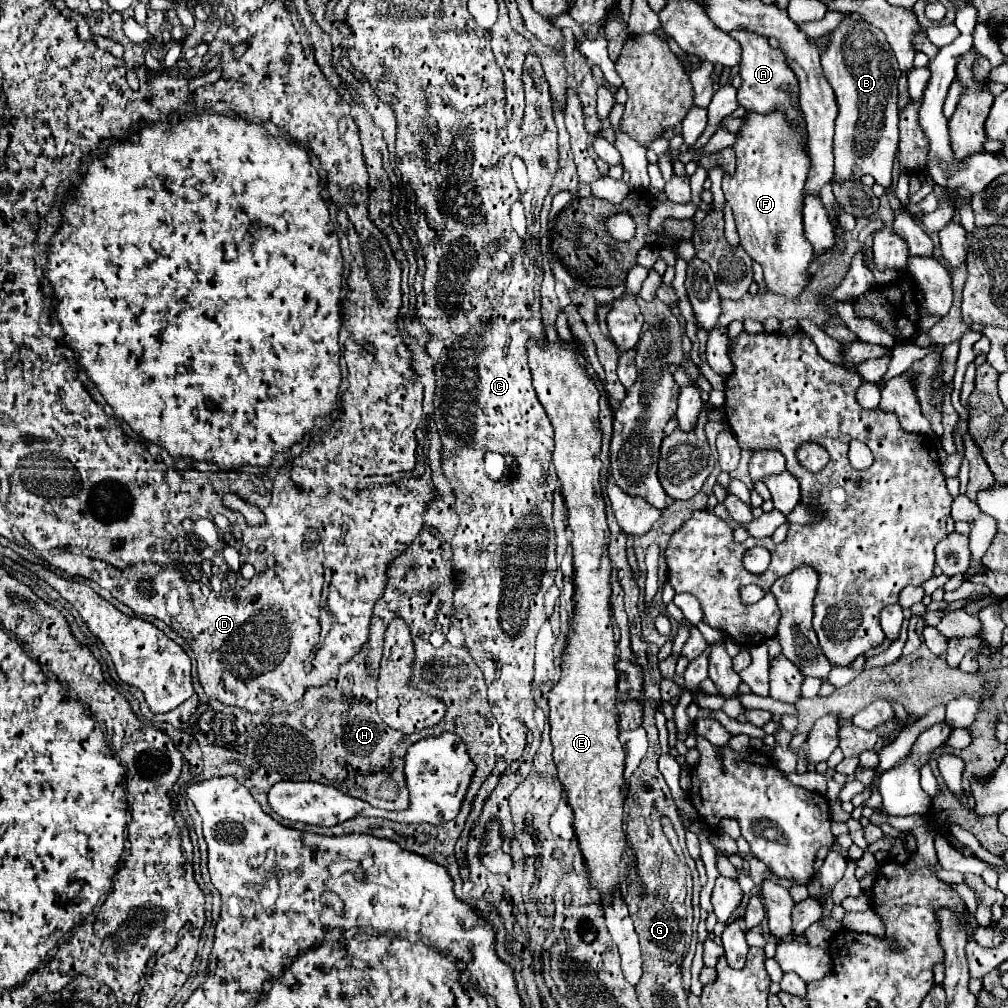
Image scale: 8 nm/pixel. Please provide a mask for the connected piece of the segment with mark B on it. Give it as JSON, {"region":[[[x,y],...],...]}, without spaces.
{"region":[[[845,20],[831,34],[831,44],[821,56],[823,74],[829,80],[839,114],[835,120],[835,176],[833,184],[859,180],[865,174],[883,178],[883,186],[891,184],[891,168],[899,144],[899,116],[897,116],[897,84],[901,70],[895,54],[879,28],[865,24],[865,20]]]}

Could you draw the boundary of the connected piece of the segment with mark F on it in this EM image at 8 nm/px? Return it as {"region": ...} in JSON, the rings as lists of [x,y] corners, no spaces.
{"region":[[[781,110],[771,114],[749,114],[749,120],[741,128],[739,140],[733,148],[737,154],[737,172],[733,176],[723,178],[723,194],[733,210],[743,250],[763,266],[767,290],[791,302],[799,300],[805,286],[813,278],[807,272],[809,262],[813,260],[813,246],[803,232],[803,190],[811,162],[803,148],[805,148],[803,134],[799,134],[799,130],[791,128],[785,122]]]}

